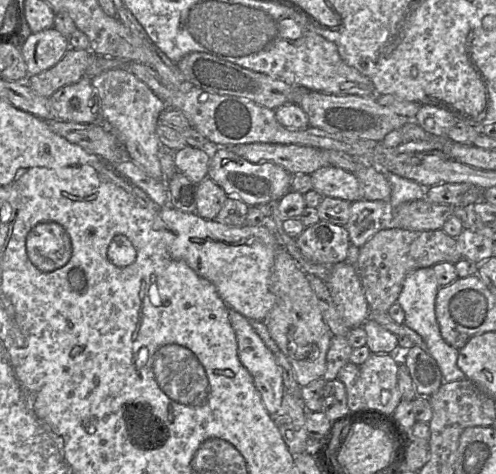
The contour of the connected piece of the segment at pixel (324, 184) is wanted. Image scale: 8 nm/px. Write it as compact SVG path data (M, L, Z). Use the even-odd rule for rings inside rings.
M325 166L311 174L313 189L323 197L352 203L362 199L362 192L355 173L336 166Z

